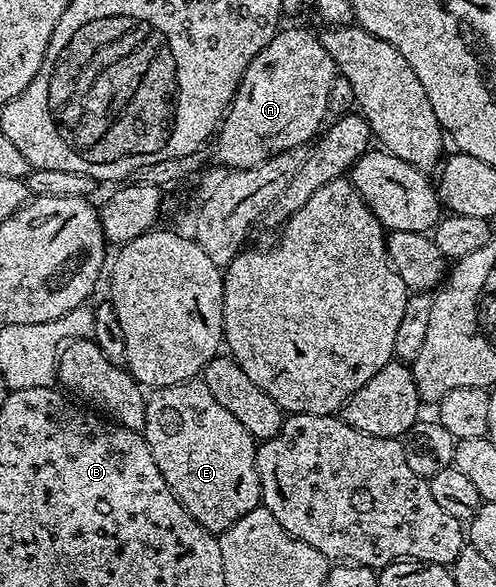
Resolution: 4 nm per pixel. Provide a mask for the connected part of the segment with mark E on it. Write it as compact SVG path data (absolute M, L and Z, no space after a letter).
M192 379L182 381L180 385L166 385L160 389L152 388L146 394L146 399L145 423L141 432L147 441L149 451L153 455L153 463L157 463L157 471L161 471L165 483L173 491L176 499L185 507L185 511L189 511L189 515L193 515L193 519L197 519L197 523L201 523L201 527L205 527L211 533L218 535L225 532L229 527L233 527L233 523L237 523L237 519L241 519L241 515L249 515L249 511L260 508L263 492L261 491L261 479L257 475L257 459L255 458L257 442L255 437L249 435L249 431L245 431L245 426L225 407L221 407L221 403L217 403L217 399L213 399L209 387L205 387L202 380Z

